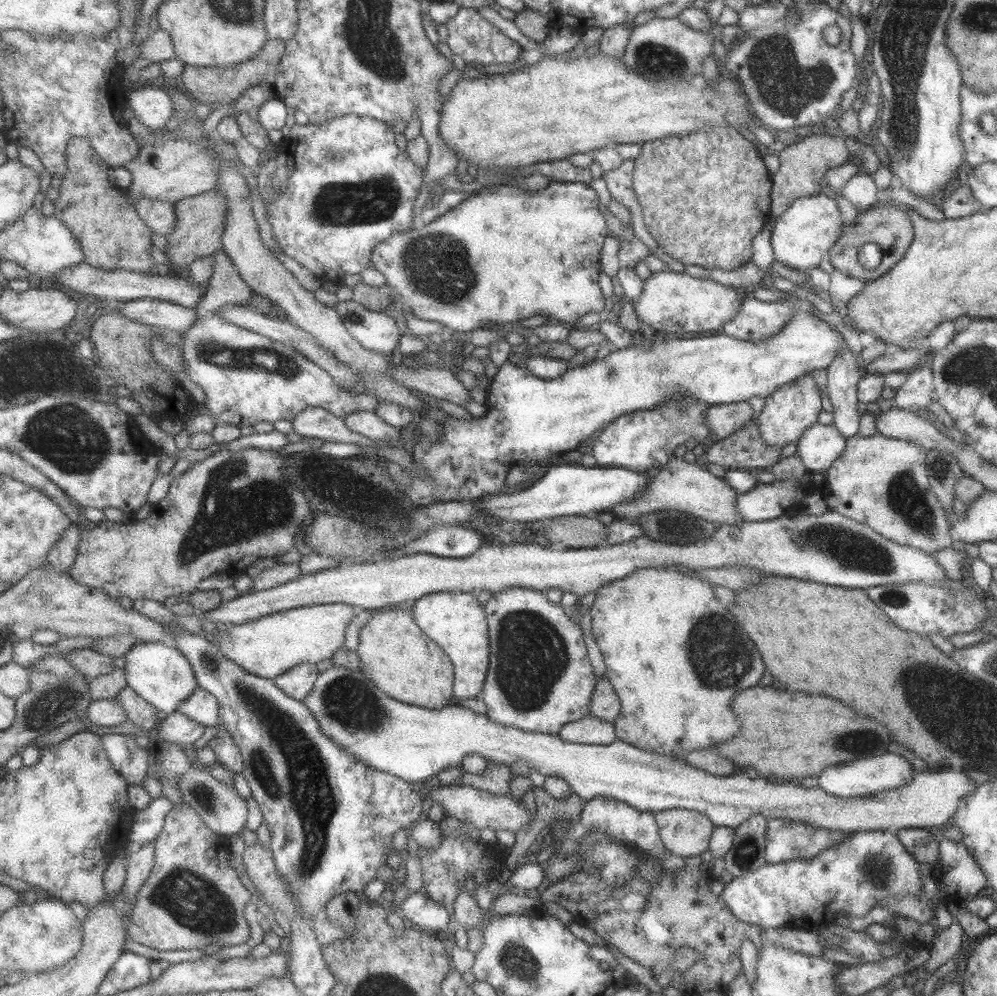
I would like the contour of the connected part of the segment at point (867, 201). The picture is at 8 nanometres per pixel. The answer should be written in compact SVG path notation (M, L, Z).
M857 173L850 180L847 180L839 194L859 212L867 211L878 202L876 198L877 191L870 174Z

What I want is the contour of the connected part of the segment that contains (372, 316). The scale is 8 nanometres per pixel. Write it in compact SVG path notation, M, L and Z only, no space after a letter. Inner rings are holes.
M340 300L335 307L346 328L365 348L386 356L398 353L400 341L406 334L401 334L396 318L368 310L355 300Z

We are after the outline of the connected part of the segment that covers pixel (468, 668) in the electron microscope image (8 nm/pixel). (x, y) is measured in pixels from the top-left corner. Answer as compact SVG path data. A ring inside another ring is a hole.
M435 592L412 603L411 609L419 626L446 650L454 662L456 682L454 697L464 699L480 698L488 678L491 665L491 637L487 611L479 604L473 592Z

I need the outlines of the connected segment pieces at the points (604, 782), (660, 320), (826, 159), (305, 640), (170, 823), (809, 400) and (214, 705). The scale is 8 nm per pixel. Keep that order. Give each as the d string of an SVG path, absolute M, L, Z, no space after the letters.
M334 665L320 675L315 684L315 689L304 701L304 704L313 711L322 725L326 736L329 736L343 749L353 753L359 761L379 769L390 772L395 776L403 777L409 782L423 783L432 776L437 776L443 770L453 766L463 765L465 756L480 754L488 760L503 762L511 766L515 762L525 762L530 768L538 770L541 774L555 775L566 780L574 793L582 802L595 799L596 797L610 797L623 802L640 811L659 812L669 809L685 809L703 813L715 827L725 826L735 828L747 820L747 817L761 813L772 819L785 817L791 821L807 823L811 827L823 827L829 830L837 830L846 833L865 831L885 831L891 826L895 828L924 828L935 826L945 829L951 825L953 813L959 805L960 799L970 794L976 787L980 778L971 778L967 770L945 769L938 772L915 772L908 784L901 789L881 792L875 795L838 798L826 794L817 786L803 788L793 786L798 781L784 780L775 784L768 782L765 777L747 778L743 772L733 772L729 776L715 776L703 772L699 768L693 768L679 758L669 755L649 752L627 744L619 739L607 745L579 744L565 742L559 734L545 734L543 732L525 732L519 728L504 726L490 720L487 714L477 714L463 705L445 706L441 710L403 704L391 696L387 696L371 678L366 674L354 673L353 670L343 665Z
M663 270L653 272L649 274L649 278L643 280L641 294L637 296L637 300L632 300L632 306L641 326L642 323L643 325L646 323L648 332L651 328L655 328L655 330L673 332L673 334L675 332L707 332L707 330L713 330L715 333L723 327L723 324L729 323L731 318L737 315L741 302L742 298L739 292L735 291L735 287L720 285L709 279L695 278L683 271Z
M812 134L799 142L785 146L777 153L779 168L771 174L772 188L770 191L770 215L779 217L792 203L800 197L820 194L821 178L829 168L837 168L850 160L851 153L847 150L844 140L835 135Z
M315 604L276 612L218 633L221 651L247 672L274 680L299 664L319 664L333 658L346 645L347 629L358 608L351 604Z
M189 804L176 806L167 815L167 824L157 838L157 860L149 880L143 885L133 913L129 915L130 938L157 951L183 951L215 945L239 947L249 942L251 926L245 917L245 908L252 901L255 891L250 889L238 869L230 863L230 837L216 833L203 817Z
M811 374L805 375L779 386L764 398L764 405L761 412L754 419L759 427L761 439L769 446L783 448L785 445L797 442L805 429L813 423L817 423L817 414L821 409L819 389L813 381Z
M200 687L191 699L181 704L178 711L207 727L217 727L220 723L221 706L218 698Z

